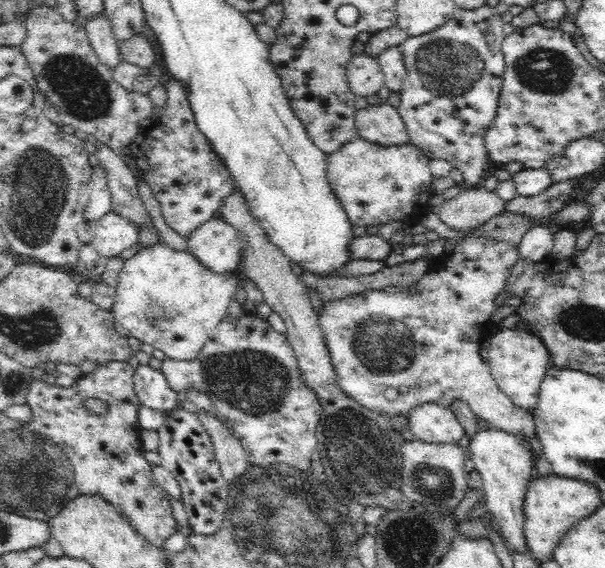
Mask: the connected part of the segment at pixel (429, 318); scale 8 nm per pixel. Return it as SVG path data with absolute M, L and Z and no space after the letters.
M467 237L447 255L442 268L425 274L407 288L389 284L379 290L347 294L343 299L323 303L323 308L317 311L317 321L324 333L337 387L365 409L385 417L407 419L416 406L425 403L450 408L455 401L463 401L491 429L531 439L536 434L532 411L515 406L499 388L480 354L480 344L486 339L485 326L497 318L495 300L519 257L518 249L503 241Z

